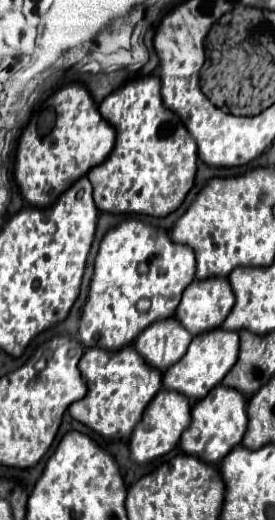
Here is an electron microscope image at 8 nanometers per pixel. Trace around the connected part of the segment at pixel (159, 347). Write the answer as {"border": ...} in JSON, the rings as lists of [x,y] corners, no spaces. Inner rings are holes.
{"border":[[[165,318],[149,324],[135,340],[135,350],[157,370],[165,372],[183,358],[193,336],[177,318]]]}

